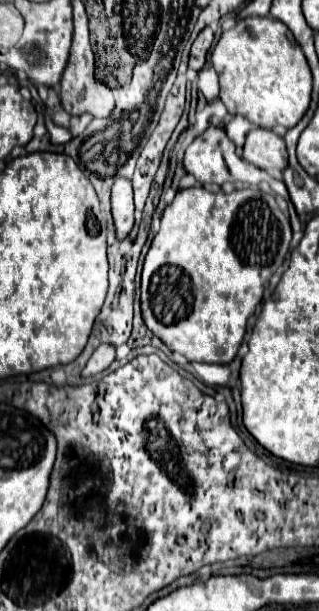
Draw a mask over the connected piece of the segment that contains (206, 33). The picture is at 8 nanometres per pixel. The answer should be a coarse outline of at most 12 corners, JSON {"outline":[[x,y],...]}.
{"outline":[[203,28],[191,48],[189,68],[201,70],[213,44],[213,30]]}

